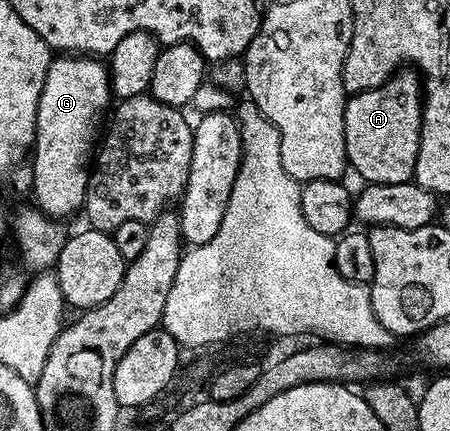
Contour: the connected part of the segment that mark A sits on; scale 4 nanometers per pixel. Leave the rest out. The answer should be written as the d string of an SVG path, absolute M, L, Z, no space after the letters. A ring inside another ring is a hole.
M397 70L382 86L349 95L344 105L344 133L351 171L356 171L361 176L361 181L370 184L397 184L412 180L416 174L420 127L423 121L422 80L415 71Z

